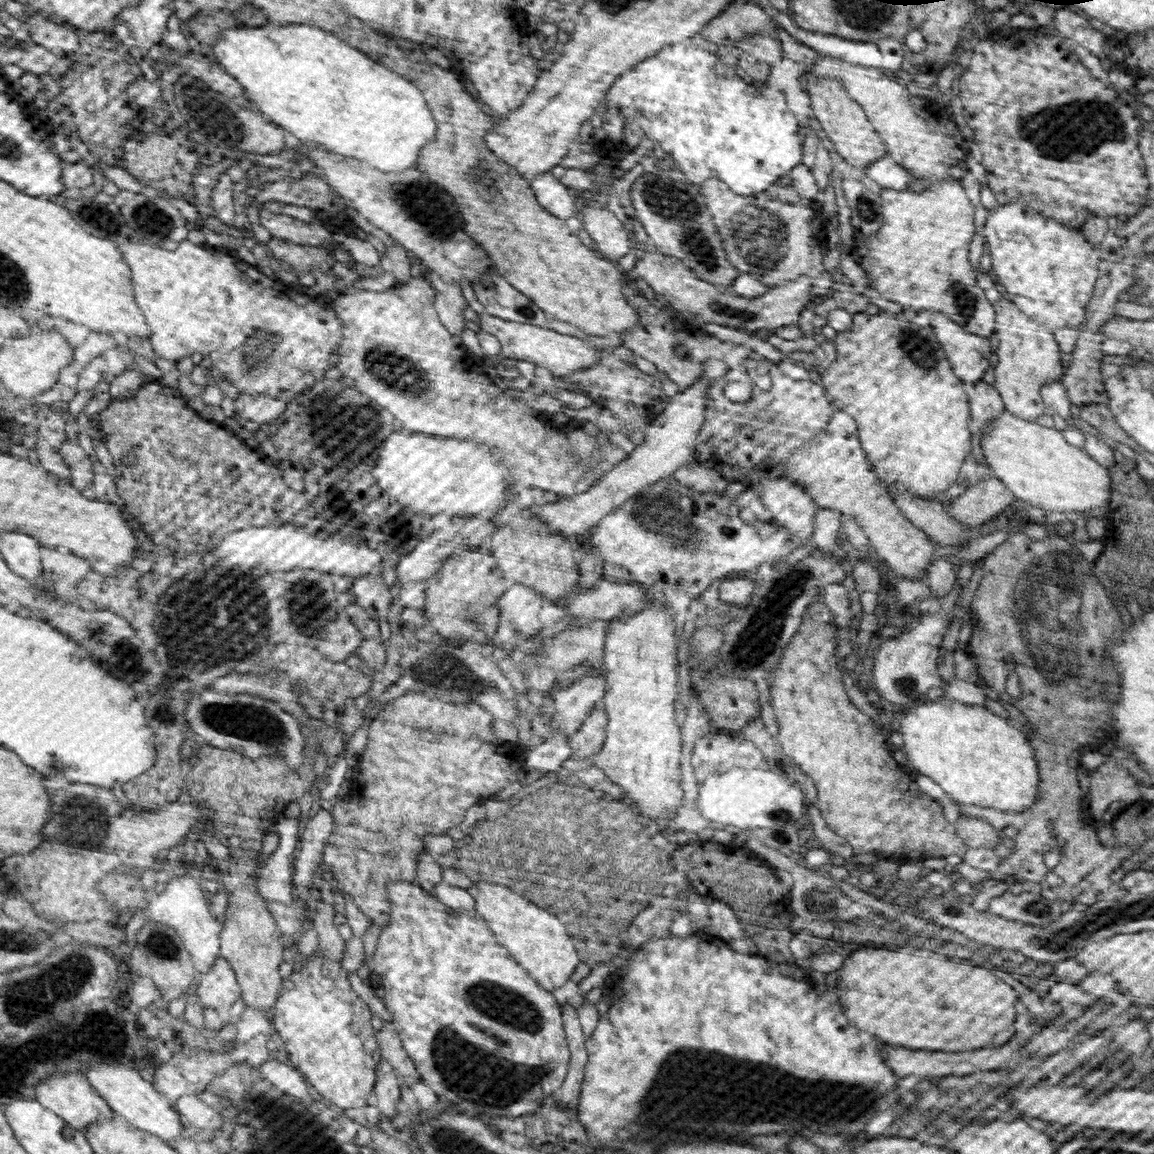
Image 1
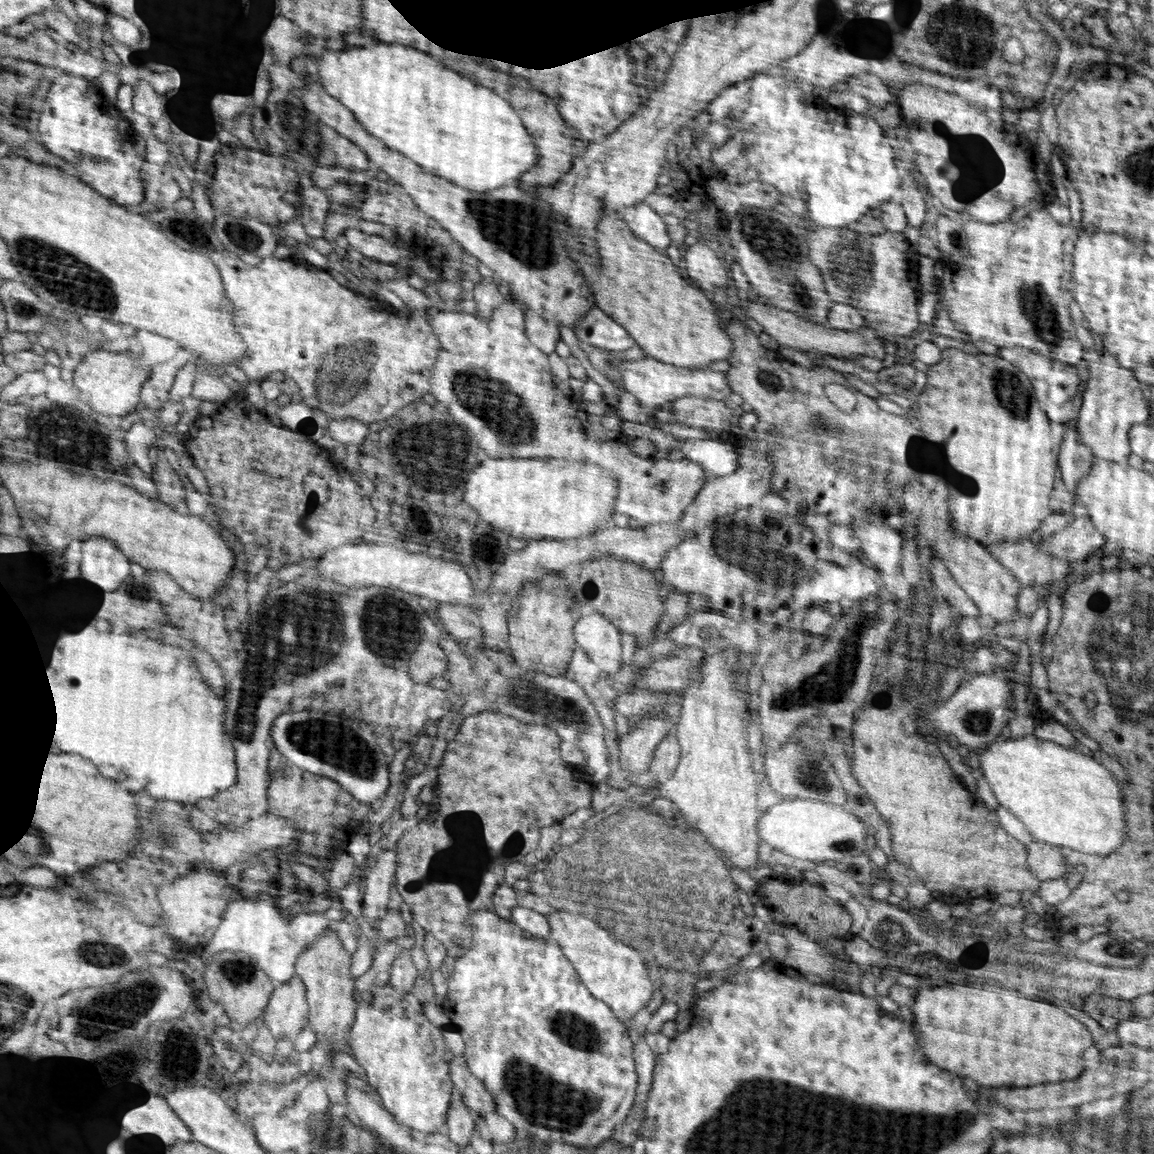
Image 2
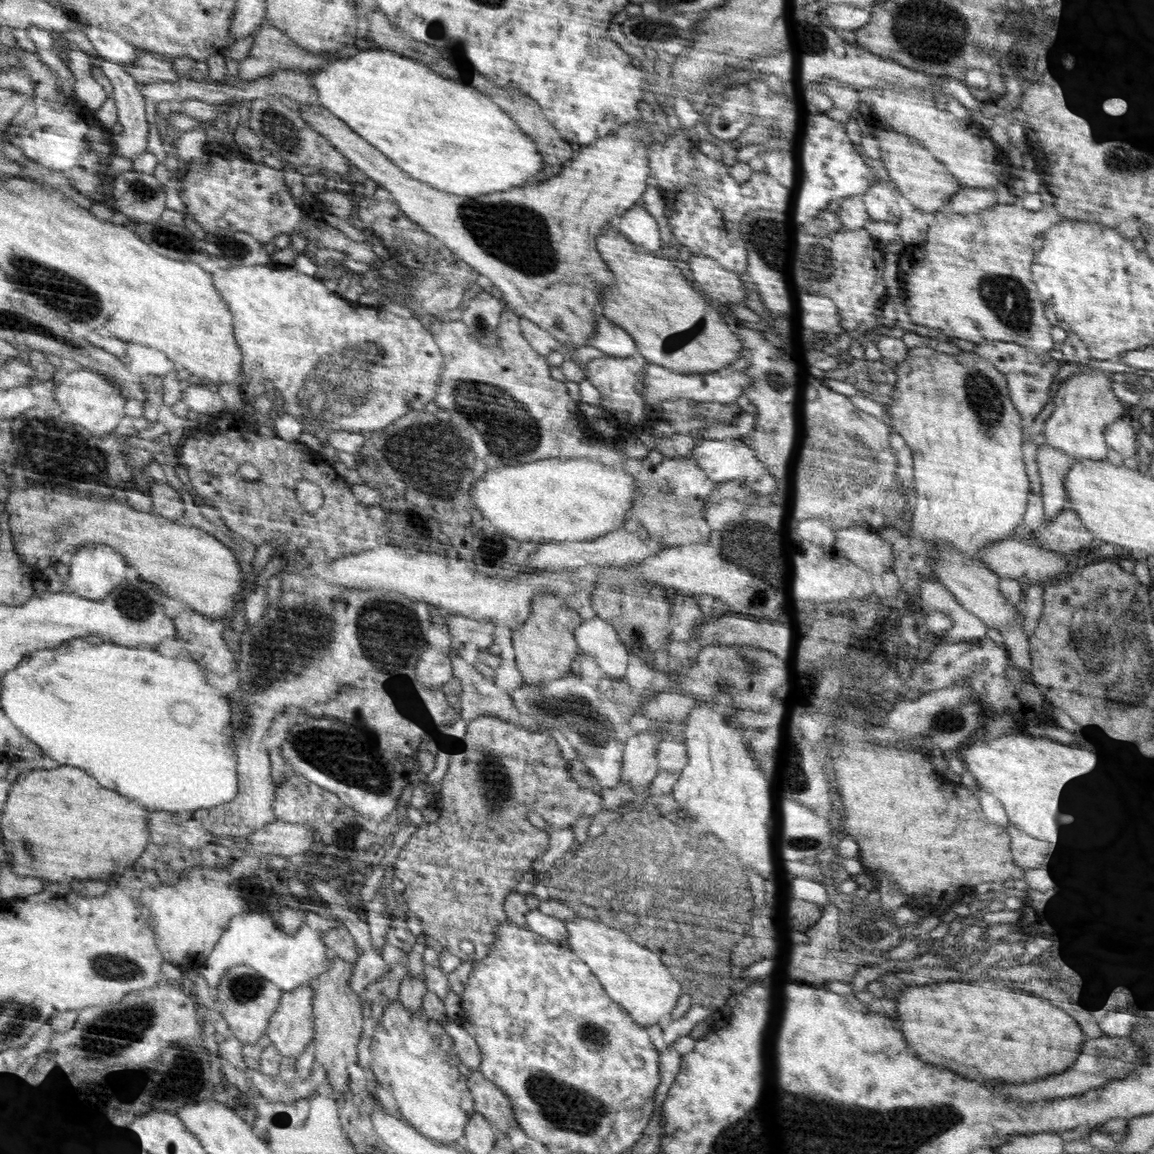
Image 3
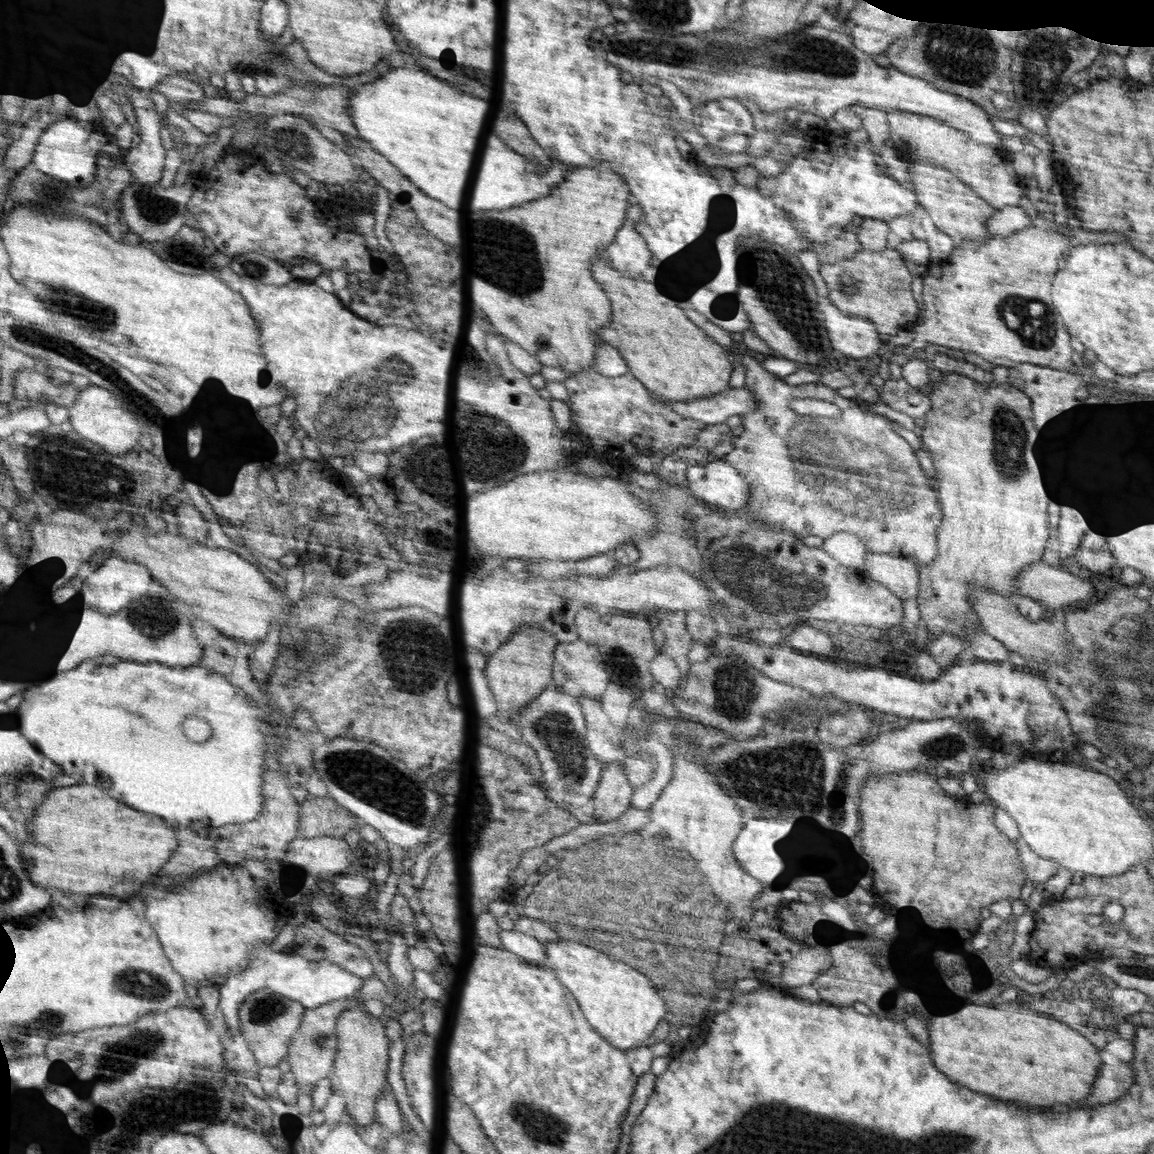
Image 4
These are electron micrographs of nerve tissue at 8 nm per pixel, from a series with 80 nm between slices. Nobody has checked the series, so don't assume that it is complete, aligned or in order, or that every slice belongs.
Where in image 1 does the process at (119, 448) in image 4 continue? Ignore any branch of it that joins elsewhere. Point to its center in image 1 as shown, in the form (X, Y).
(32, 367)

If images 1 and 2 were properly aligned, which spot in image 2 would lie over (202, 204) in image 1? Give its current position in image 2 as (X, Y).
(293, 222)

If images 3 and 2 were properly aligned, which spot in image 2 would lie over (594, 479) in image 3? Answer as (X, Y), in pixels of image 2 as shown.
(592, 476)

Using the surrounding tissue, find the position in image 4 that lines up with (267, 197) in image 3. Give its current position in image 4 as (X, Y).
(288, 215)

